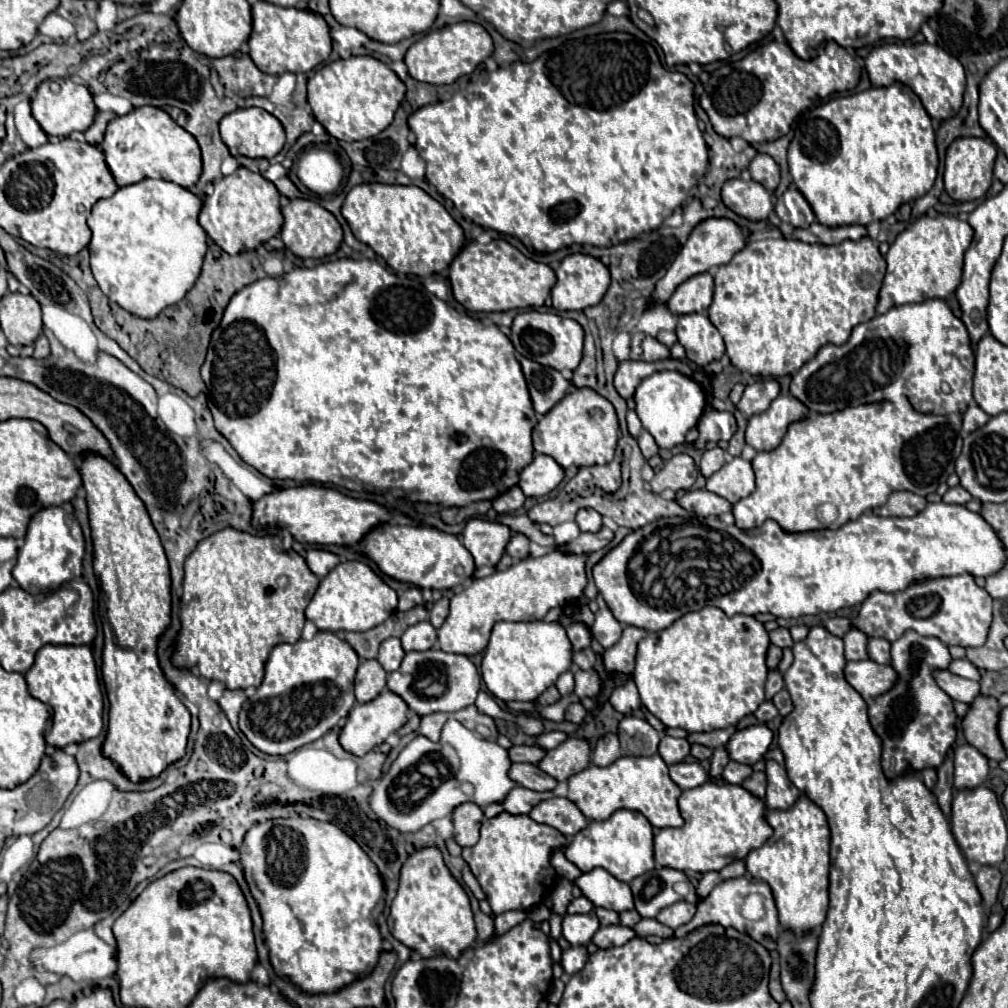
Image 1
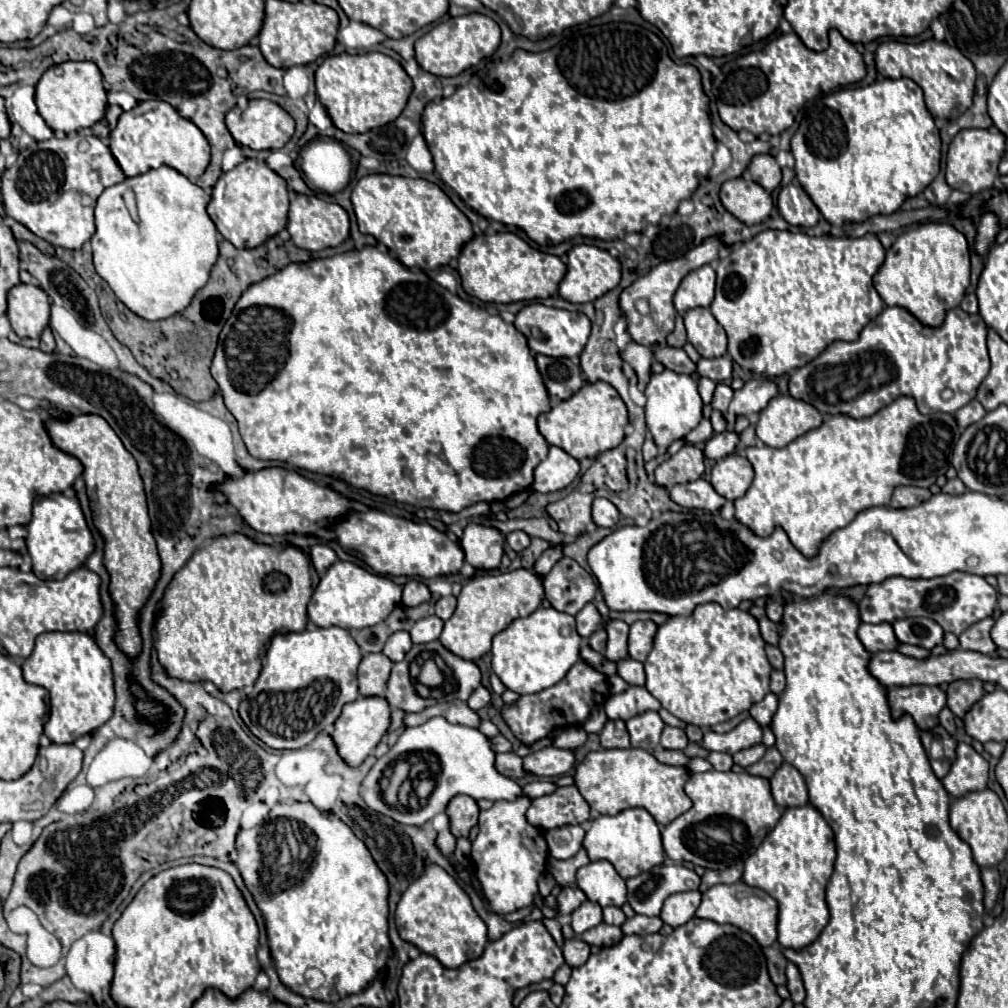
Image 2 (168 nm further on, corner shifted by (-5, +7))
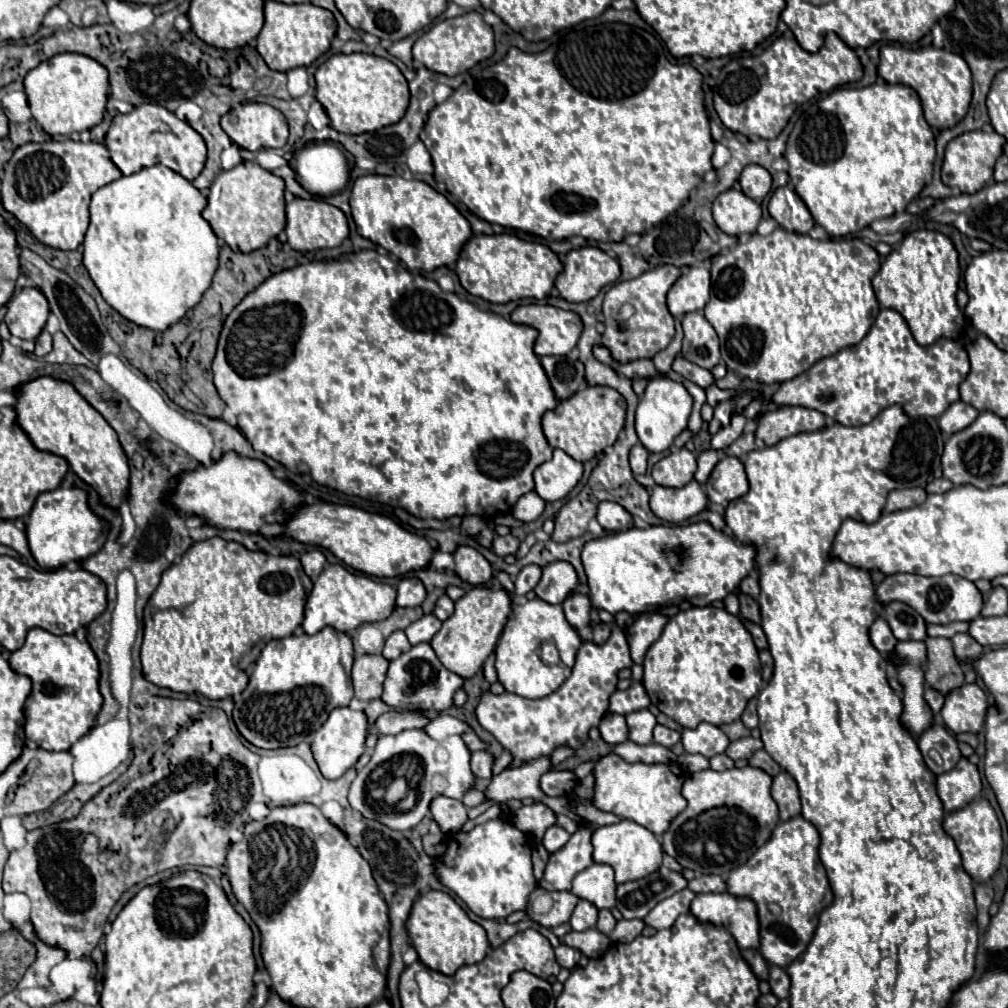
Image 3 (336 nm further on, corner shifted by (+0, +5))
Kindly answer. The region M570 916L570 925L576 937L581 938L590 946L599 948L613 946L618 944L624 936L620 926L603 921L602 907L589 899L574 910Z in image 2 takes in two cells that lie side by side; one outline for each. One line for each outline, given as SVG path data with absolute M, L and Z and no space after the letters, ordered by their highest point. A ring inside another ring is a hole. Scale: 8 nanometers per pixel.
M589 899L583 902L577 910L574 910L570 916L570 925L573 928L572 930L575 931L576 937L604 922L602 907Z
M605 921L598 926L586 930L583 934L578 936L587 942L590 946L598 946L599 948L613 946L618 944L623 938L623 931L620 926L607 924Z

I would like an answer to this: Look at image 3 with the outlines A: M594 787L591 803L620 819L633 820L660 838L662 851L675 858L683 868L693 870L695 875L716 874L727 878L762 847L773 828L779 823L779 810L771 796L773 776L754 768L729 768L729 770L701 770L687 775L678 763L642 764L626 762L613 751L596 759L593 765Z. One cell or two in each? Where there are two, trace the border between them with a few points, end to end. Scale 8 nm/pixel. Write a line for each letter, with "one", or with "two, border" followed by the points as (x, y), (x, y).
A: two, border (688, 776), (683, 781), (680, 790), (686, 805), (669, 823), (660, 837)

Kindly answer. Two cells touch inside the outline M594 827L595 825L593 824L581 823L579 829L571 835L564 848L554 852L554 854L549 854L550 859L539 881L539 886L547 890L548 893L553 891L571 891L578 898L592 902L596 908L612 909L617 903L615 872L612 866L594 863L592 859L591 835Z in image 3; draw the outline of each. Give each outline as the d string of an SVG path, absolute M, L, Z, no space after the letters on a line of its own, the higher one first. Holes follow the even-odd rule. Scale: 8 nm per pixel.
M581 823L564 848L549 854L546 870L539 881L540 887L548 893L571 891L574 877L594 863L591 843L594 827L593 824Z
M593 863L574 877L571 892L582 900L592 902L596 908L612 909L617 903L616 890L612 866Z

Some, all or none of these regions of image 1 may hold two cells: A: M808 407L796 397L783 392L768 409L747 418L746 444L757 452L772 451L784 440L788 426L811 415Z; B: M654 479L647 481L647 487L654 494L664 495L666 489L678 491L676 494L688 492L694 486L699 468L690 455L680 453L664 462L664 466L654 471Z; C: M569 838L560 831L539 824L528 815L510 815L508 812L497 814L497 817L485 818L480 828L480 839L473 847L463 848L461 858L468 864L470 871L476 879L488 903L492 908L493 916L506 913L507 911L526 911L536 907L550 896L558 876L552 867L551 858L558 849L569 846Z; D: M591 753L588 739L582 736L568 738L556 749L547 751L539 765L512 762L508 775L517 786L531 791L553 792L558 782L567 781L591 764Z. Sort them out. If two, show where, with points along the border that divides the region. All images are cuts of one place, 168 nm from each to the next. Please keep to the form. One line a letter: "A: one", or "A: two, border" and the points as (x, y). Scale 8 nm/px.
A: one
B: one
C: one
D: two, border (539, 765), (544, 771), (559, 781)

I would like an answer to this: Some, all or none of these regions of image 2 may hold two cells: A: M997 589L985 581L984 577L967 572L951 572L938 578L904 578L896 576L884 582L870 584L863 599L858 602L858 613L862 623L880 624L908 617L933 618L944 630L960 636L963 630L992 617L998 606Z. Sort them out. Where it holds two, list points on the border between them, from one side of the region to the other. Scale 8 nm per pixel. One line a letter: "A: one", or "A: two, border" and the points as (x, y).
A: one

